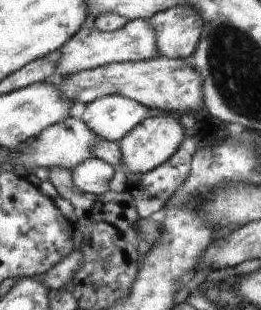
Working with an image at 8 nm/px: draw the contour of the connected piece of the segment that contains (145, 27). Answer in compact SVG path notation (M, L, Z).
M128 20L128 23L116 32L100 32L99 30L82 28L60 49L60 61L54 69L51 80L55 84L62 83L64 77L90 71L110 63L147 61L159 57L156 49L156 35L152 31L152 25L148 20Z

